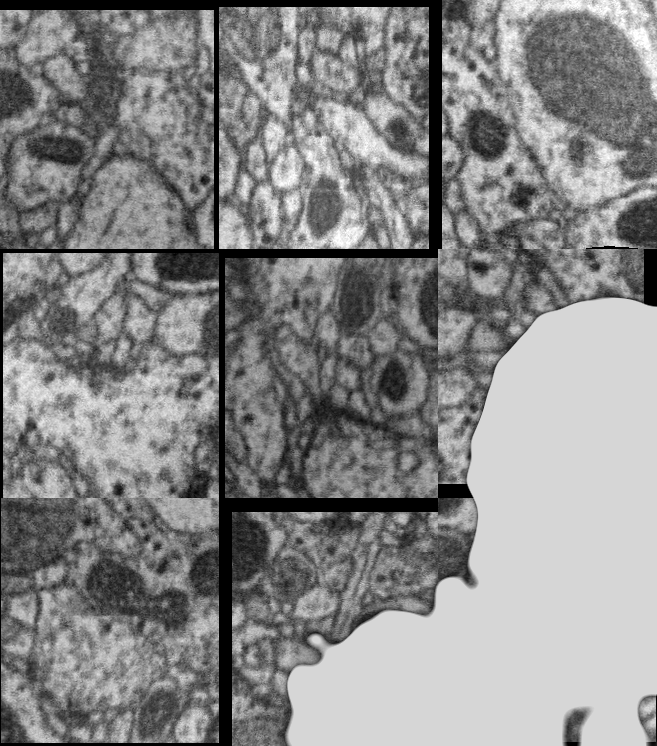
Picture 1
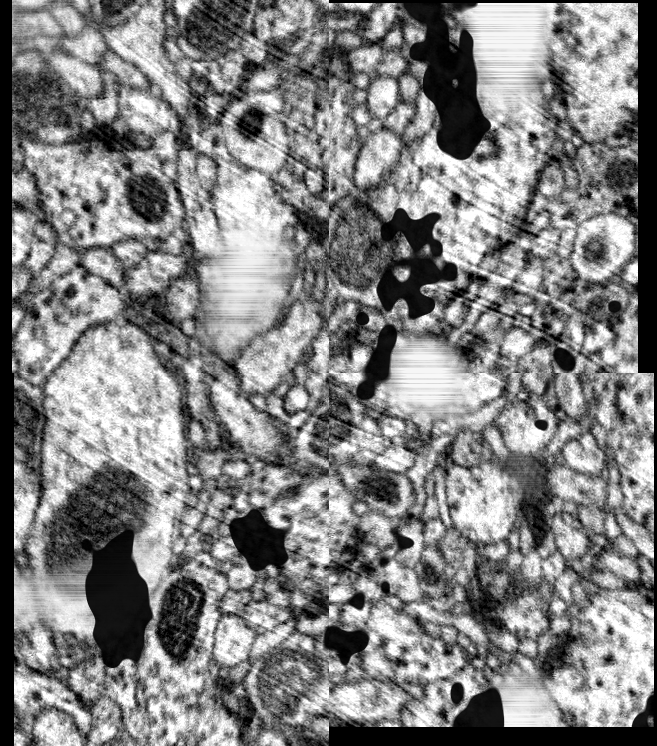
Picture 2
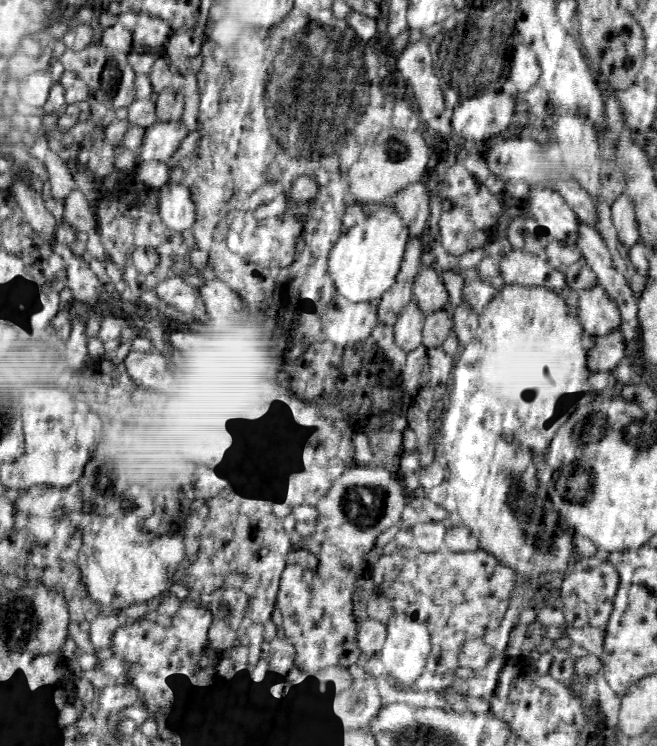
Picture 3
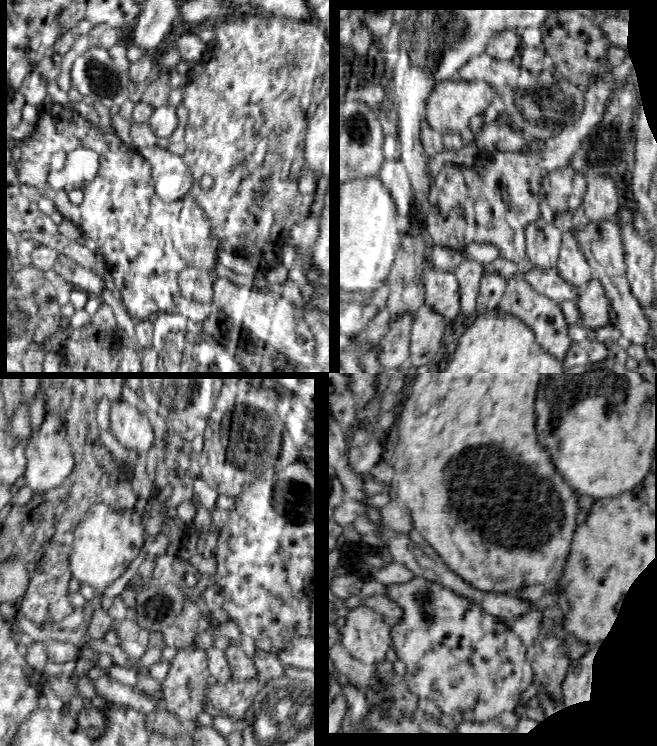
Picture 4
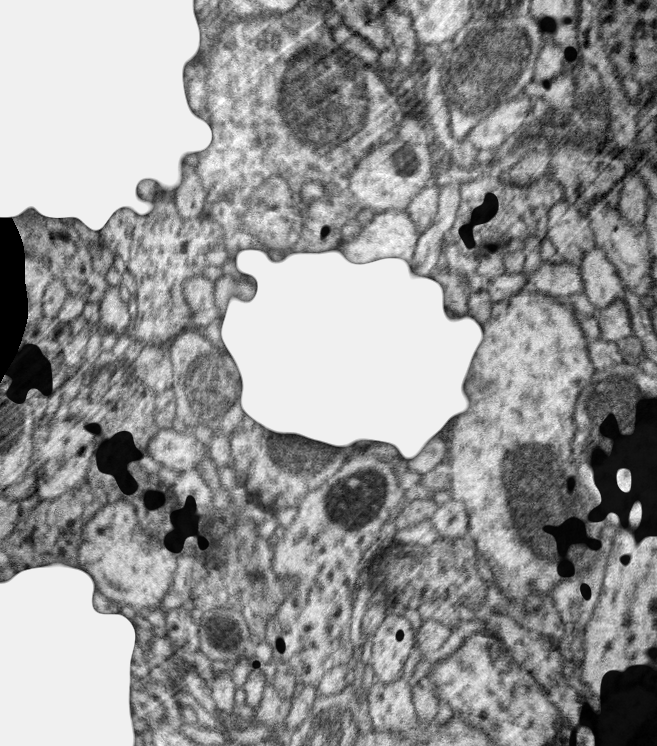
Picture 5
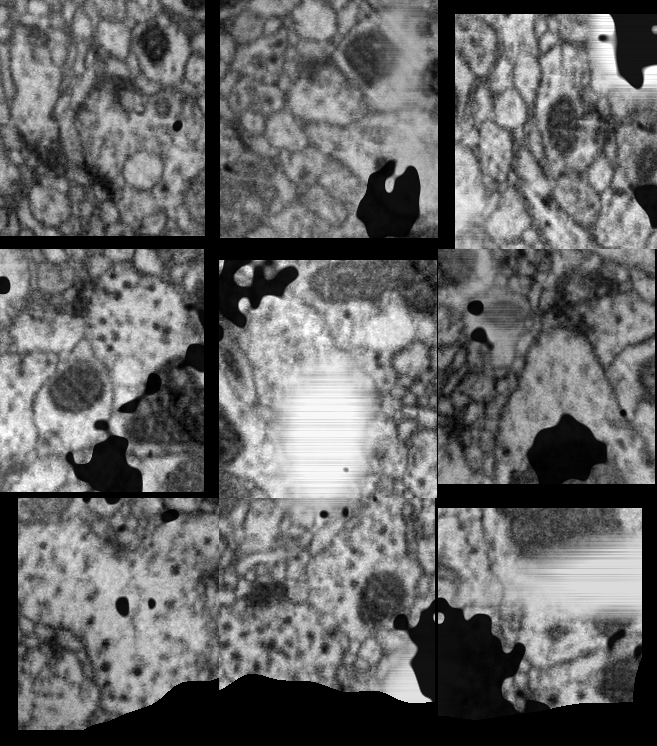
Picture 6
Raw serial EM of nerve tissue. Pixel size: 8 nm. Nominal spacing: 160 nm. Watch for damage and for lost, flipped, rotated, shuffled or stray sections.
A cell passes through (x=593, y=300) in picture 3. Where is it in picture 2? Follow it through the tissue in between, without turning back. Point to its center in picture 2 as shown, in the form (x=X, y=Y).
(x=16, y=228)

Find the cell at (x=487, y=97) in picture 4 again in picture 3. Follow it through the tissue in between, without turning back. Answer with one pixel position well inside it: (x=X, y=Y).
(x=483, y=115)

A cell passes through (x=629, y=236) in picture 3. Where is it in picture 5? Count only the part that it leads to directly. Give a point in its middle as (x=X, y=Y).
(x=634, y=194)

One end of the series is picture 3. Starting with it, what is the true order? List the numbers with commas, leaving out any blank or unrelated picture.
3, 5, 4, 2, 1, 6

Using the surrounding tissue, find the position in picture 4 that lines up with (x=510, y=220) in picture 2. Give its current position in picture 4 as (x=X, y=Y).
(x=70, y=225)

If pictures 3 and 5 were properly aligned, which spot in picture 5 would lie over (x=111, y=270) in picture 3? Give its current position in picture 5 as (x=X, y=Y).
(x=125, y=268)

